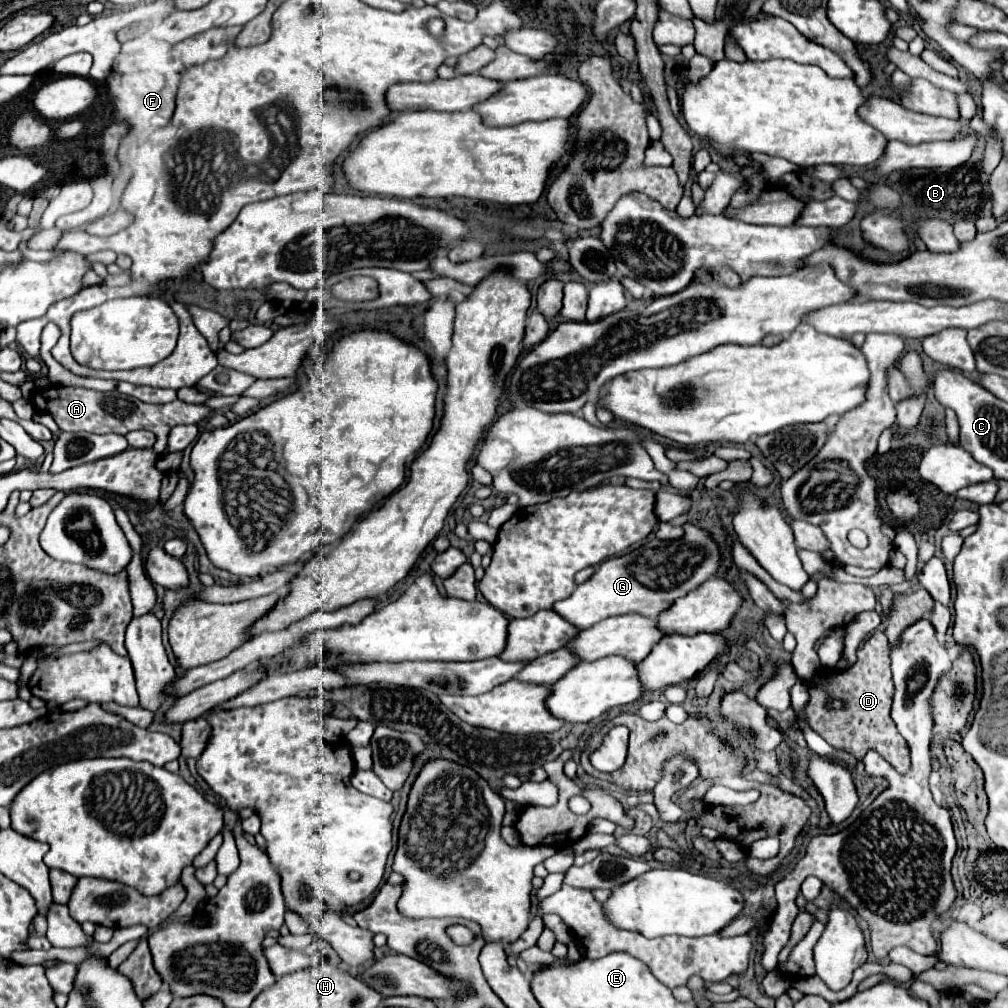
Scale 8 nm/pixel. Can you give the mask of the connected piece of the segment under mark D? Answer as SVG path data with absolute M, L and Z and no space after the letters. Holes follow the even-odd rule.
M876 631L868 641L862 643L862 647L858 649L858 659L850 669L846 669L844 673L838 673L834 669L822 669L820 673L814 675L814 679L810 679L810 703L806 707L806 717L808 717L810 727L818 735L822 735L822 739L826 739L834 749L846 751L846 753L854 755L856 759L862 759L868 749L874 749L888 763L892 763L898 769L898 773L906 773L910 769L910 753L908 753L906 741L902 741L902 735L896 731L896 725L890 717L892 695L894 695L894 681L892 681L890 661L888 661L888 641L882 631ZM828 697L834 697L834 699L838 697L840 701L844 701L844 707L838 711L830 709L826 705Z

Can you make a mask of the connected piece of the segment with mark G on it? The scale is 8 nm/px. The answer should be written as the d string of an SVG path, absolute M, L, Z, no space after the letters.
M686 523L686 533L680 539L662 541L652 537L650 543L644 543L622 557L606 559L586 583L576 587L568 599L558 601L554 611L578 629L588 629L606 617L624 613L642 613L644 617L656 619L678 597L684 597L716 575L720 561L722 555L718 543L710 537L710 533L698 525Z

